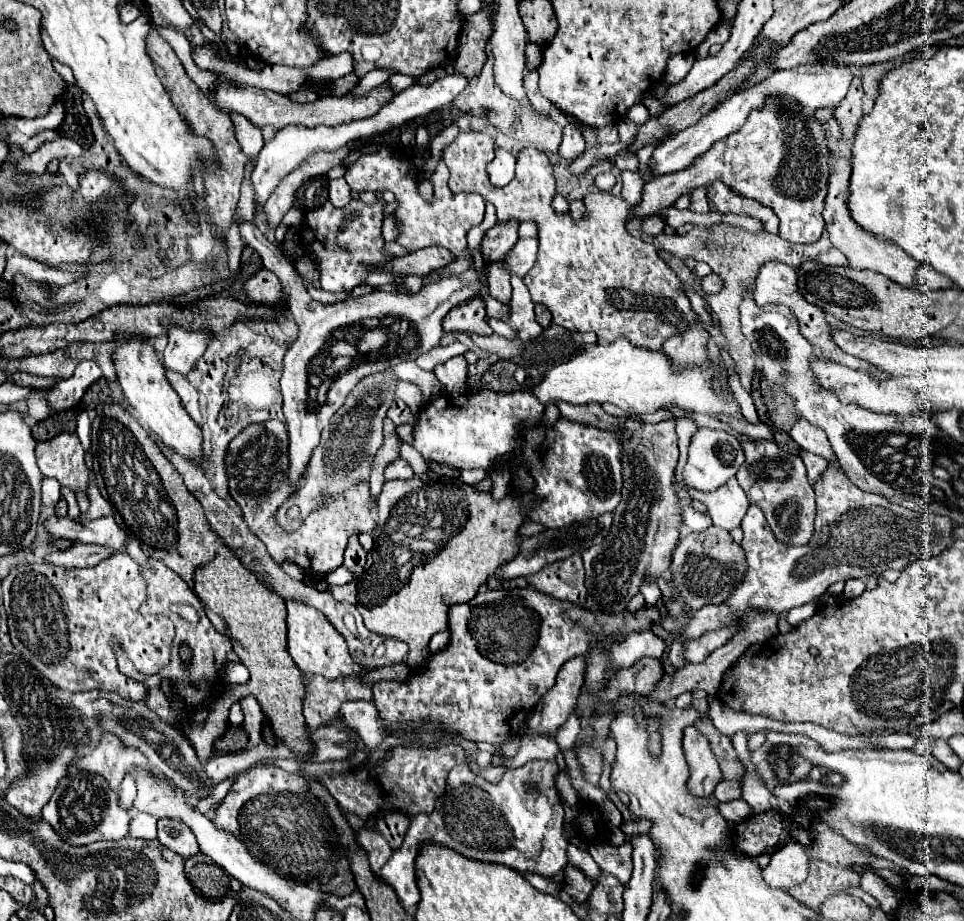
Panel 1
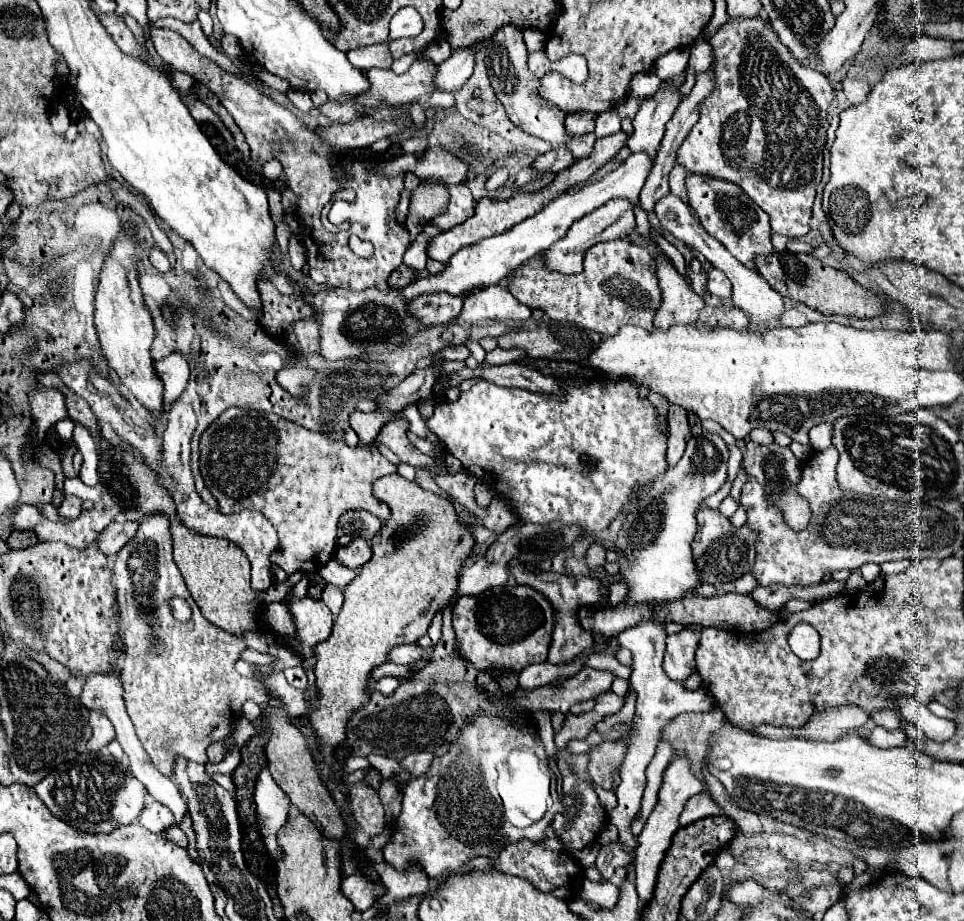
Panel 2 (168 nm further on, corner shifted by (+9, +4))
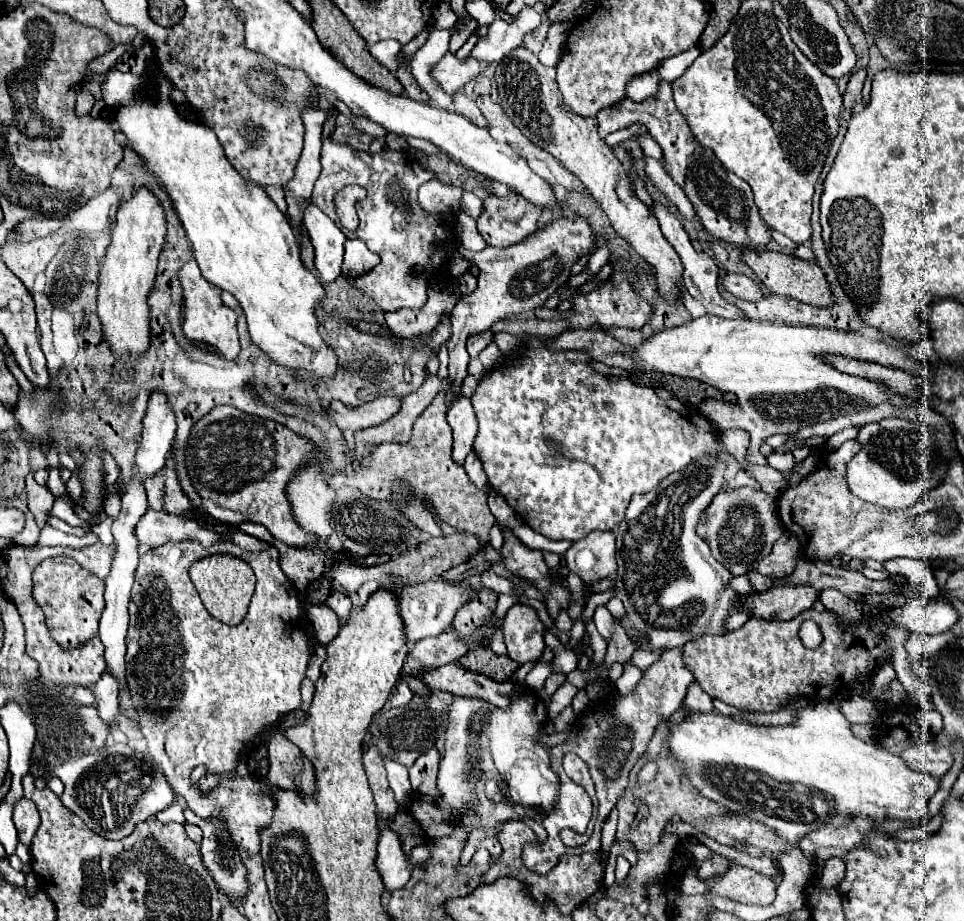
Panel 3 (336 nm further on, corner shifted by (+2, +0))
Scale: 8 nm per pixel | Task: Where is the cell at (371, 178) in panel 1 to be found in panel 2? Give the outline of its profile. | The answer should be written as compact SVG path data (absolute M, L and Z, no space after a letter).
M459 183L459 185L447 185L449 193L451 193L451 201L449 201L449 207L443 215L437 215L431 223L441 227L443 231L463 223L465 219L469 219L475 211L475 201L473 201L473 195L469 191L469 187L465 183Z

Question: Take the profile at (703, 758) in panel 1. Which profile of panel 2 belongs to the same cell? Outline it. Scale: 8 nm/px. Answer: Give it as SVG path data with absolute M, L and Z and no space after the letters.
M679 755L677 759L673 759L673 763L665 769L663 773L663 787L659 789L659 797L657 797L657 805L653 809L653 813L649 815L641 835L637 837L637 857L635 857L635 873L637 873L637 893L639 893L639 899L643 905L649 903L649 899L653 897L653 887L657 883L657 873L659 873L659 865L671 845L671 839L673 839L673 833L679 829L679 815L683 811L683 805L689 797L697 795L703 791L703 785L701 781L691 775L689 771L689 759Z

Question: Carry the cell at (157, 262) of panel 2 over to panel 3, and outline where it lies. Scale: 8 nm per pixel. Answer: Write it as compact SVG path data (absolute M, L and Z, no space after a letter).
M195 259L188 261L179 271L178 279L182 286L184 298L184 319L182 328L184 335L192 341L206 343L212 349L216 349L222 357L234 359L240 353L240 343L238 343L238 333L236 333L236 311L226 307L220 299L220 289L212 287L202 275Z

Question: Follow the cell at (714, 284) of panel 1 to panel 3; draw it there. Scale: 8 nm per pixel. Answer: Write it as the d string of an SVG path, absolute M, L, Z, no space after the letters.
M728 273L726 277L722 277L720 283L726 291L730 291L732 295L736 295L738 299L744 299L744 301L758 301L764 297L760 287L743 274Z

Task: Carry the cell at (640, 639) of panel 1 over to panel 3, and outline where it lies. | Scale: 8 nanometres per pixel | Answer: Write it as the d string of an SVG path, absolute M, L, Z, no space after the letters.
M734 611L732 613L732 616L730 616L724 622L724 628L726 631L734 631L740 628L749 618L750 614L748 613L748 611L744 612Z

